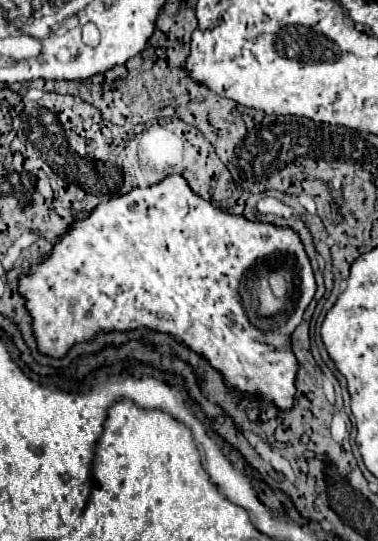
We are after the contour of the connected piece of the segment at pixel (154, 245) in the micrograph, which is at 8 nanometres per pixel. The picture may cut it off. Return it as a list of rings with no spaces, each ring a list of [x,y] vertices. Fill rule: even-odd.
[[[171,174],[165,180],[161,180],[159,184],[153,184],[149,188],[135,188],[129,194],[123,196],[115,196],[109,202],[103,202],[99,206],[95,206],[91,210],[89,216],[83,218],[75,218],[69,226],[67,232],[63,232],[57,238],[57,244],[53,246],[53,250],[49,252],[49,256],[37,264],[37,268],[33,268],[33,272],[29,272],[29,276],[21,278],[21,296],[25,296],[25,308],[29,308],[29,316],[33,322],[33,336],[37,342],[37,350],[45,356],[51,358],[63,358],[67,356],[67,352],[77,344],[77,342],[89,342],[93,340],[95,334],[99,332],[131,332],[137,328],[147,328],[147,330],[155,330],[155,332],[163,332],[163,334],[171,334],[179,344],[183,344],[185,348],[197,352],[199,356],[203,356],[211,368],[215,368],[221,376],[223,382],[229,390],[237,390],[241,398],[253,398],[253,400],[265,400],[269,404],[273,404],[275,408],[281,408],[285,412],[285,408],[293,408],[293,400],[295,400],[295,378],[297,378],[297,368],[299,362],[291,352],[291,334],[295,332],[295,328],[303,322],[303,312],[307,310],[309,302],[313,300],[317,292],[317,284],[315,284],[315,274],[309,262],[309,256],[305,252],[305,246],[299,238],[299,234],[289,228],[289,226],[275,226],[275,224],[265,224],[265,222],[253,222],[247,220],[245,216],[235,216],[235,214],[227,214],[219,208],[215,208],[211,202],[207,202],[205,198],[201,198],[199,194],[195,194],[189,186],[189,182],[181,176],[181,174]],[[275,252],[289,252],[297,256],[297,266],[299,266],[299,294],[295,300],[295,308],[287,320],[285,326],[273,330],[273,332],[261,332],[257,330],[245,316],[245,310],[239,302],[239,280],[243,278],[243,274],[247,270],[251,270],[257,262],[261,262],[263,258],[275,254]]]

